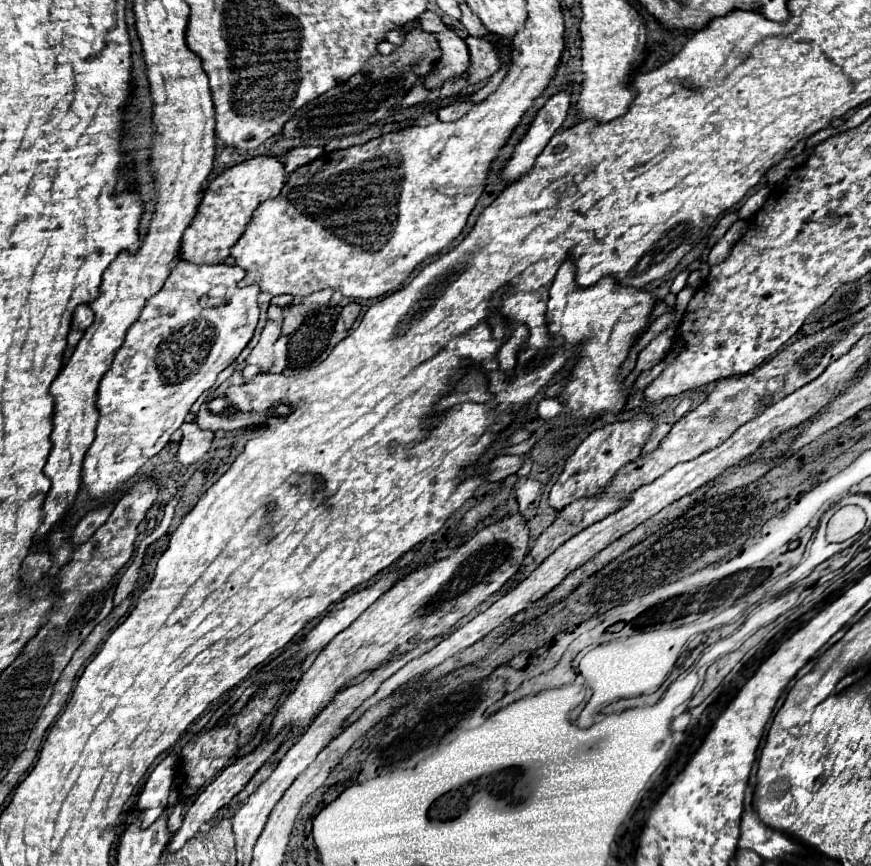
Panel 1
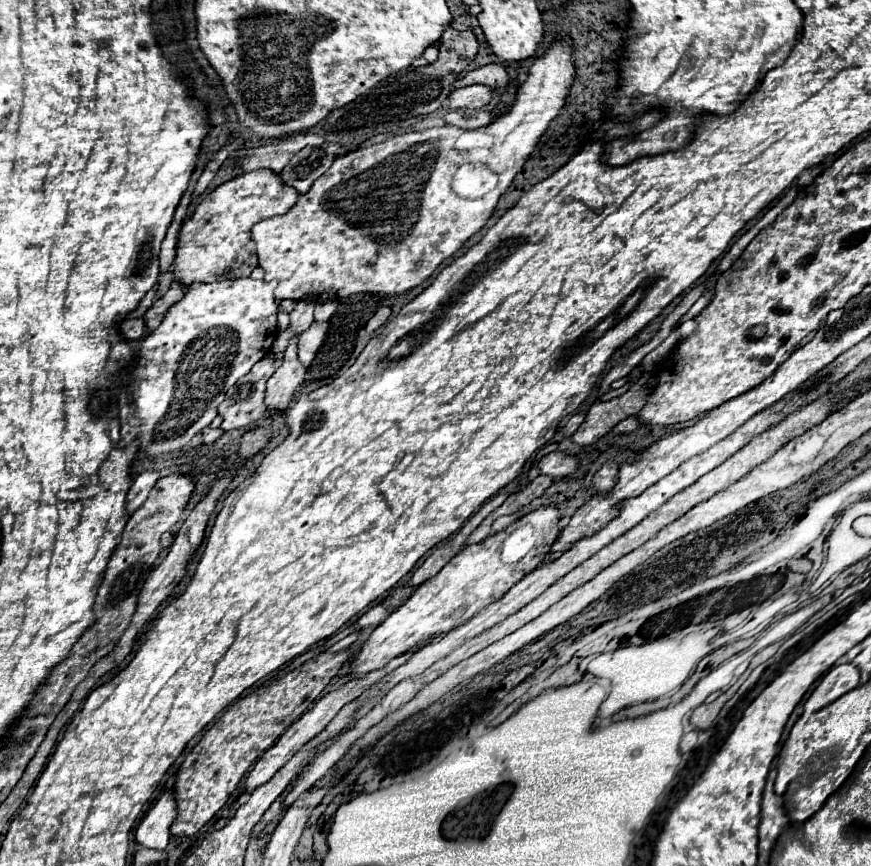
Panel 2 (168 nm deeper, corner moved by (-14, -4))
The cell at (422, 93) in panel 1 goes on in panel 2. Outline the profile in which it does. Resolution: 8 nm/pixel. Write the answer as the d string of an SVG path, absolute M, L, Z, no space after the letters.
M464 86L464 88L456 88L448 94L448 104L452 110L458 108L480 108L484 104L488 104L492 98L492 88L488 86Z

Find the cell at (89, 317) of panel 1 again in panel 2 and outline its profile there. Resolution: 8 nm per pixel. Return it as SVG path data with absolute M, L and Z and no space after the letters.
M128 318L120 324L120 336L126 340L138 340L144 336L144 318Z

